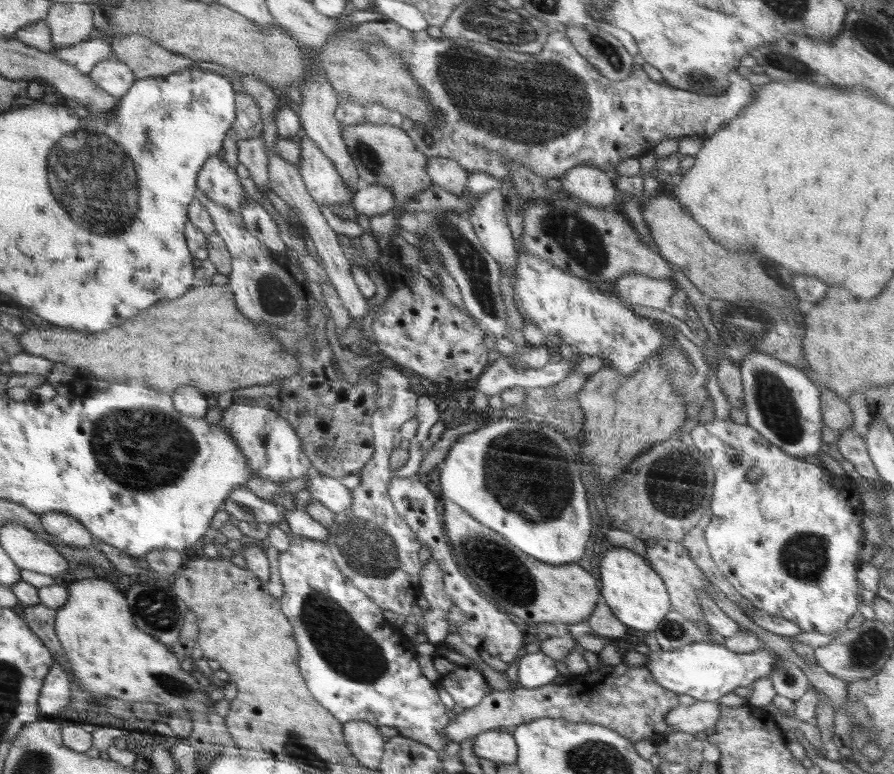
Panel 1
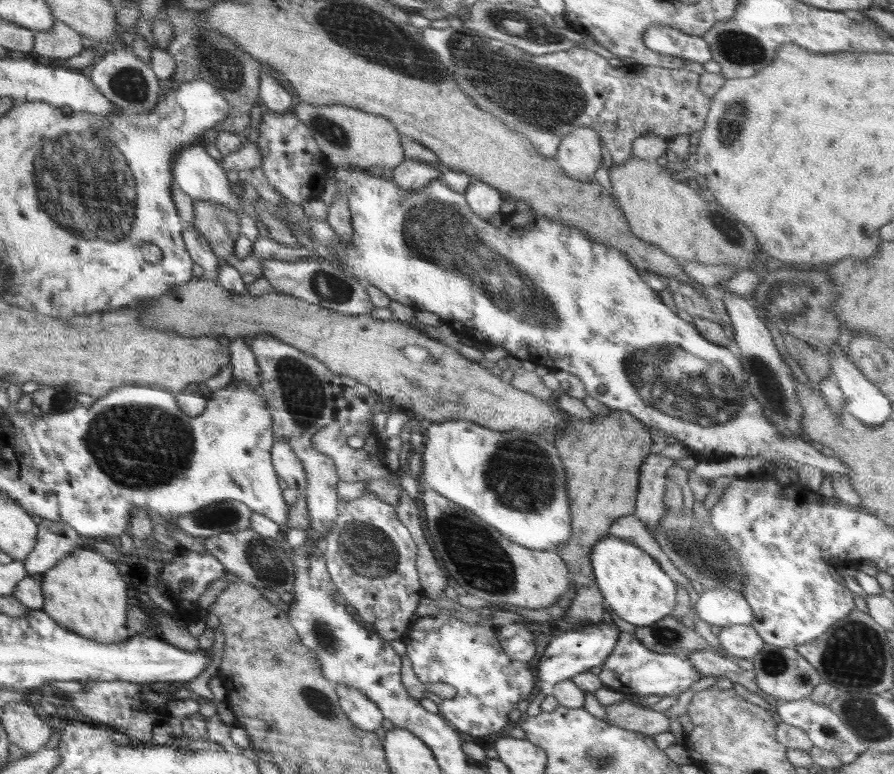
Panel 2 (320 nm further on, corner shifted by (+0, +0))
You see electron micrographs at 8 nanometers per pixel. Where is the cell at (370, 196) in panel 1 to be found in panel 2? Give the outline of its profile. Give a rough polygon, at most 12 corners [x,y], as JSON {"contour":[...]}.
{"contour":[[404,159],[392,180],[403,189],[426,187],[442,168]]}

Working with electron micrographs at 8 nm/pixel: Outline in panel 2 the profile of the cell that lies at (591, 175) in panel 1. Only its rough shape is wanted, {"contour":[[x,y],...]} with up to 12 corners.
{"contour":[[578,127],[554,157],[588,183],[603,162],[598,130]]}

